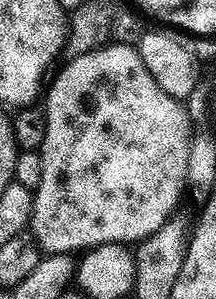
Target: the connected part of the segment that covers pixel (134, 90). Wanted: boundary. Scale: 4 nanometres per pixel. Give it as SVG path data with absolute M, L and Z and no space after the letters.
M107 43L96 51L88 51L88 55L69 58L67 65L54 77L54 82L49 85L44 93L46 105L44 104L44 116L46 119L46 130L42 140L41 154L44 163L44 175L40 175L40 187L34 190L34 210L30 216L29 228L39 246L46 253L68 253L77 254L79 251L94 249L97 245L108 243L137 243L145 237L152 236L160 231L166 221L175 216L174 208L178 200L187 192L188 159L190 144L192 140L192 120L183 102L177 101L172 95L161 89L156 84L156 79L148 75L148 67L144 67L144 59L140 59L137 48L132 45L120 45Z

